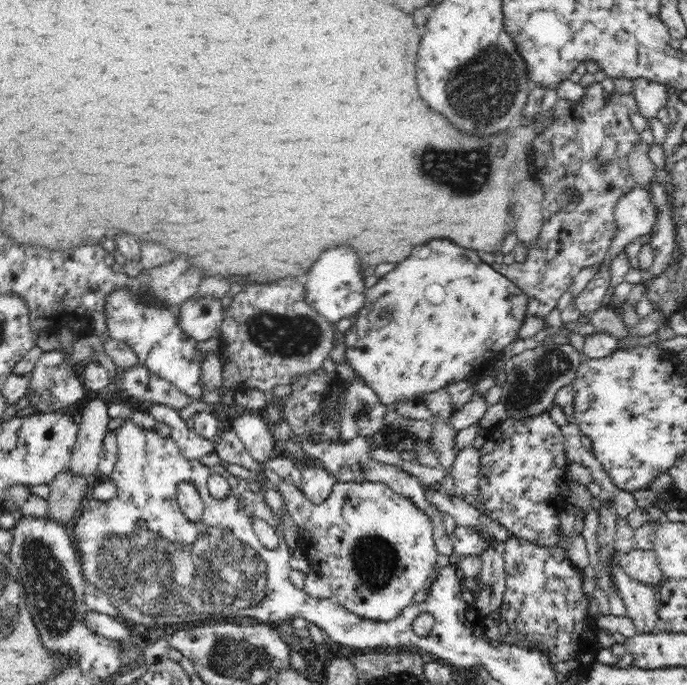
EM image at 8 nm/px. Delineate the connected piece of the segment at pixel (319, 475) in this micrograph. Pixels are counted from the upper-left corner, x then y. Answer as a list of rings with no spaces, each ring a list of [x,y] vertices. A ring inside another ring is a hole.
[[[319,465],[301,466],[302,482],[301,492],[312,504],[324,504],[324,500],[330,496],[332,488],[338,482],[326,470]]]

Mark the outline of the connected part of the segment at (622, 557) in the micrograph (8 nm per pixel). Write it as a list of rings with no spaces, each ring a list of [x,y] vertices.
[[[632,549],[627,553],[619,553],[618,562],[630,577],[642,582],[660,586],[666,580],[662,574],[657,556],[653,549]]]

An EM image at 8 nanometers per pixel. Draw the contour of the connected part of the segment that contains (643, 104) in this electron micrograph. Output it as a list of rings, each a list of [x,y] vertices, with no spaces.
[[[648,78],[633,79],[634,97],[638,101],[640,114],[650,118],[658,118],[658,112],[668,104],[670,100],[669,86],[650,80]]]

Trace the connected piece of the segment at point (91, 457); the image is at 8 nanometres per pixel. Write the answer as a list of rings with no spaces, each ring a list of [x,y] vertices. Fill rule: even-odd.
[[[98,398],[82,406],[80,413],[83,419],[67,470],[85,479],[97,474],[103,440],[108,432],[106,425],[111,418],[108,417],[106,404]]]

